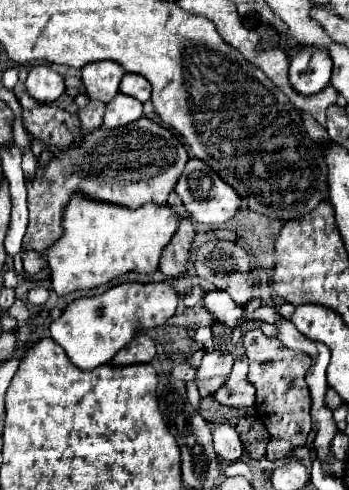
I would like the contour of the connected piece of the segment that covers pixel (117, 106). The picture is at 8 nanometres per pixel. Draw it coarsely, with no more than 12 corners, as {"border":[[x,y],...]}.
{"border":[[117,93],[105,107],[103,127],[129,125],[143,105]]}

